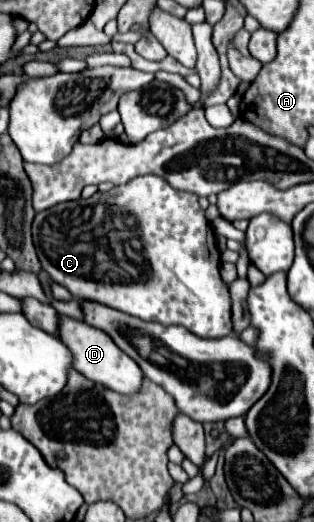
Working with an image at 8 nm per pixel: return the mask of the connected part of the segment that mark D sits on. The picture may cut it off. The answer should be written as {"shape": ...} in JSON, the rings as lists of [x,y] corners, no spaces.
{"shape":[[[62,316],[60,338],[70,348],[70,352],[74,354],[74,368],[78,372],[82,372],[86,378],[90,378],[92,382],[104,384],[110,390],[116,390],[120,394],[136,394],[136,392],[140,392],[140,388],[142,388],[142,384],[146,380],[144,372],[140,370],[140,366],[132,358],[128,358],[128,354],[124,354],[112,342],[112,338],[108,338],[108,334],[88,326],[86,322]]]}

